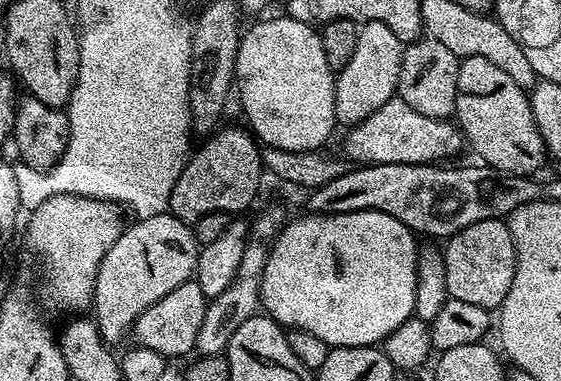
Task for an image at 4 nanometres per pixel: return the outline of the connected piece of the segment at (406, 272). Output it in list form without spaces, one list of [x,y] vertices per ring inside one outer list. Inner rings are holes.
[[[353,211],[352,213],[316,213],[312,212],[311,217],[299,217],[296,221],[288,220],[284,224],[283,230],[279,233],[278,239],[271,244],[271,250],[267,252],[267,262],[265,263],[265,269],[261,275],[261,291],[259,292],[259,299],[261,302],[261,309],[266,316],[273,318],[278,325],[286,327],[288,330],[292,329],[304,329],[310,331],[311,334],[317,335],[317,339],[325,339],[325,343],[332,347],[361,347],[362,345],[378,346],[382,343],[391,332],[401,327],[406,320],[413,316],[415,312],[415,296],[417,295],[417,259],[419,258],[419,251],[421,248],[416,234],[412,233],[409,227],[405,227],[405,223],[401,223],[401,219],[393,219],[393,215],[385,215],[381,211]]]

